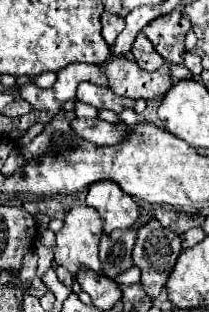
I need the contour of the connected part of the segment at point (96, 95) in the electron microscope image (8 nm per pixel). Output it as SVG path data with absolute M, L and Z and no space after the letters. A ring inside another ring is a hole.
M84 81L82 85L78 85L78 95L76 95L82 103L88 103L96 109L112 109L116 113L122 113L126 107L132 107L134 101L118 97L116 93L110 93L108 87L100 87L96 83Z

